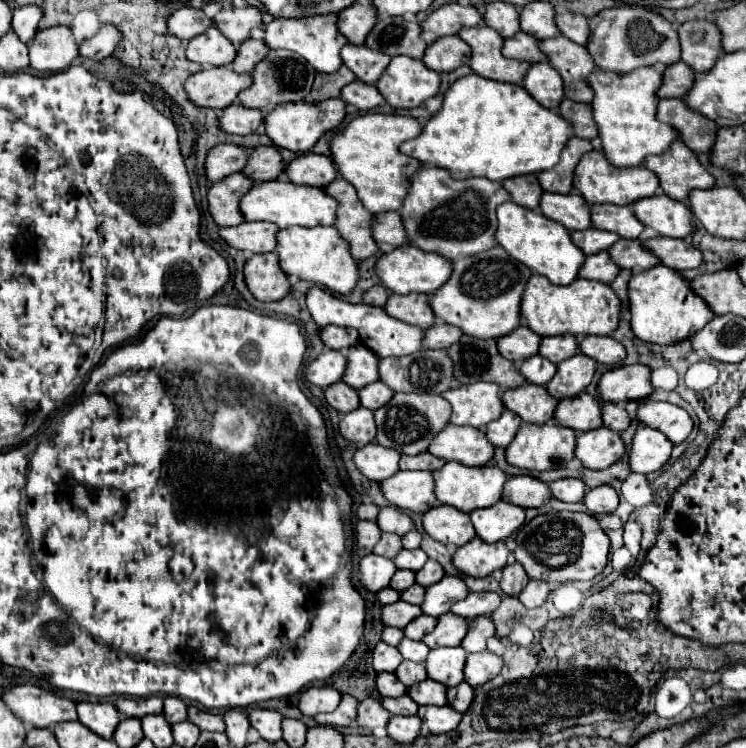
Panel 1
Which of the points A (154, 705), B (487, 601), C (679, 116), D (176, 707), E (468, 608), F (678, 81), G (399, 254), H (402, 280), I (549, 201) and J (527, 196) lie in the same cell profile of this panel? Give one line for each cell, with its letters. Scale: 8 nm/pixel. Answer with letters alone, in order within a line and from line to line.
A
B E
C
D
F
G H
I
J

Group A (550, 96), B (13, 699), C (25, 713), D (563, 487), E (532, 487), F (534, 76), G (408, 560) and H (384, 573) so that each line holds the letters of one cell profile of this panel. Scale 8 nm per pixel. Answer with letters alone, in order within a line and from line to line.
A F
B C
D
E
G
H

